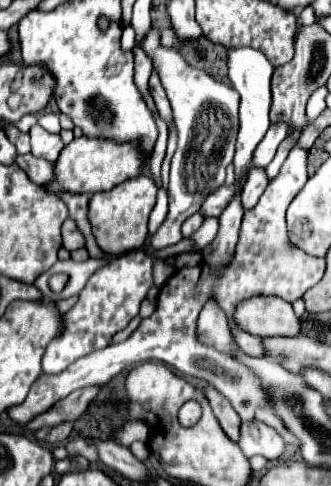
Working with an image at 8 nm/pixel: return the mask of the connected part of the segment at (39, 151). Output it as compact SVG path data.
M38 123L30 129L30 145L32 145L32 155L34 157L42 157L42 159L48 159L48 161L56 161L64 143L60 139L60 135L54 135L54 133L48 133L46 129L42 129Z

